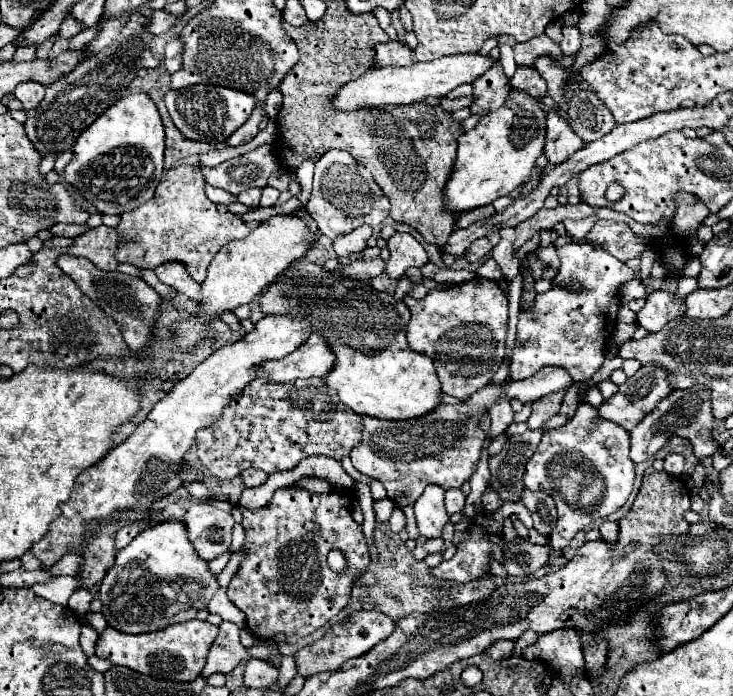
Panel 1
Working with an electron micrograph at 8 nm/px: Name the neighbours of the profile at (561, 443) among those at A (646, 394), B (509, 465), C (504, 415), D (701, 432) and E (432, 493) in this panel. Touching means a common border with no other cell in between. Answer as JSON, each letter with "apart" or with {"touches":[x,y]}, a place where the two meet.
{"A":{"touches":[611,421]},"B":{"touches":[529,459]},"C":"apart","D":{"touches":[629,449]},"E":"apart"}

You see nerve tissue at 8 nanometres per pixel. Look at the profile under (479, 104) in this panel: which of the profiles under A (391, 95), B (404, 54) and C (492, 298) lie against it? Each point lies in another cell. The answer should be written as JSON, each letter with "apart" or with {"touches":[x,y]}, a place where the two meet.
{"A":{"touches":[483,73]},"B":"apart","C":"apart"}

